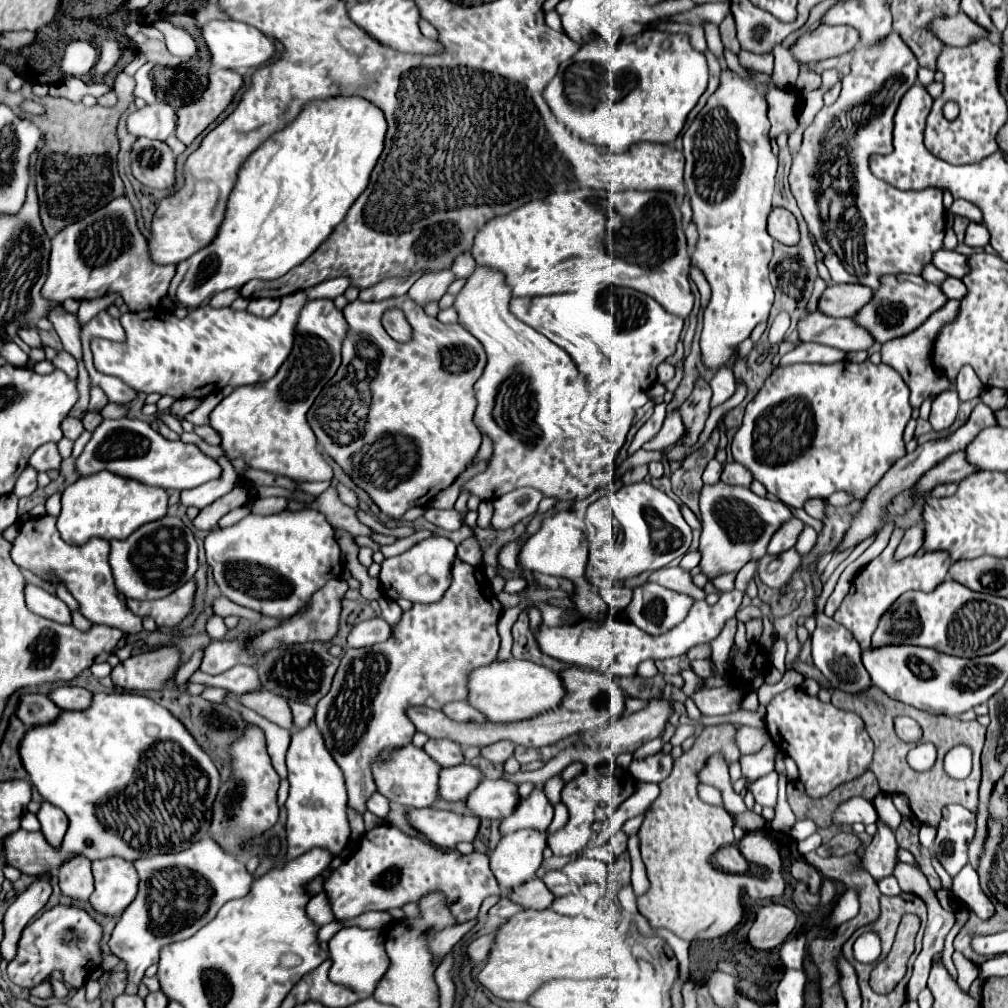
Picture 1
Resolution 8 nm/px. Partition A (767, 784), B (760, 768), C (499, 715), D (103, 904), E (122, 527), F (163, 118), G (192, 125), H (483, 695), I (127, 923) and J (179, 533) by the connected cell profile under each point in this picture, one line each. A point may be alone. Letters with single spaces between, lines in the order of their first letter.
A
B
C H
D
E
F
G
I
J

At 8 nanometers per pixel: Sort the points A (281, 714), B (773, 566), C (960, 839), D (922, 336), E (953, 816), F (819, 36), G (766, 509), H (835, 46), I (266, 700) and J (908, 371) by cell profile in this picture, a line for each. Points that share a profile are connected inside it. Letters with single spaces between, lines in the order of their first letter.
A I
B
C E
D J
F H
G

